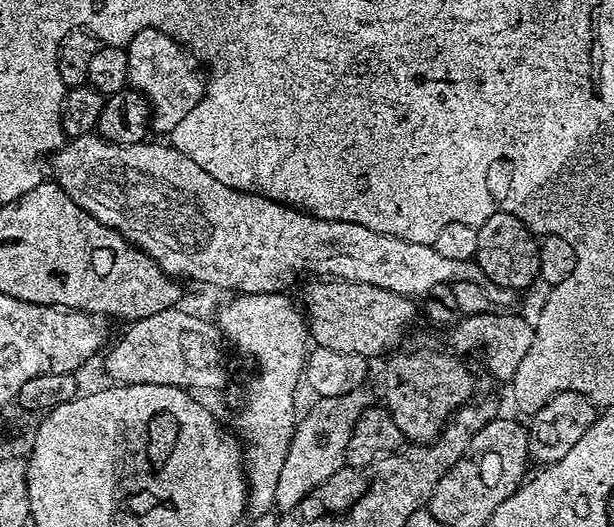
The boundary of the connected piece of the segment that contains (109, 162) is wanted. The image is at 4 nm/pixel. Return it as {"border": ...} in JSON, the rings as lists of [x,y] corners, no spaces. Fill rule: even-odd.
{"border":[[[97,134],[85,135],[79,139],[69,140],[65,145],[53,152],[54,159],[54,175],[53,182],[58,184],[60,189],[64,189],[64,193],[68,193],[68,197],[72,197],[72,201],[76,201],[76,205],[80,205],[80,209],[84,209],[92,217],[96,217],[96,221],[100,221],[104,225],[108,225],[116,233],[123,235],[127,241],[134,247],[139,247],[145,255],[152,257],[152,261],[156,261],[160,269],[165,275],[171,279],[185,281],[191,279],[194,283],[203,283],[206,287],[219,287],[222,291],[234,291],[238,295],[272,295],[275,293],[285,292],[285,287],[290,286],[294,281],[294,274],[310,275],[306,277],[325,277],[328,279],[343,279],[349,283],[363,283],[364,285],[376,285],[385,291],[391,291],[397,295],[407,297],[425,297],[436,285],[449,285],[456,281],[468,281],[472,285],[482,287],[484,293],[488,297],[491,305],[498,309],[506,309],[513,299],[516,299],[516,292],[507,287],[501,287],[495,283],[487,283],[484,273],[478,268],[478,264],[473,259],[465,259],[464,261],[452,261],[452,257],[440,257],[440,253],[436,253],[434,246],[428,243],[413,243],[412,241],[404,241],[400,237],[392,237],[384,233],[376,233],[372,229],[368,229],[364,225],[356,225],[348,221],[340,221],[339,219],[318,219],[301,209],[295,209],[289,205],[283,205],[275,200],[266,198],[265,195],[257,193],[247,193],[245,191],[237,191],[235,187],[225,187],[220,181],[216,181],[216,177],[212,177],[212,173],[208,173],[204,169],[200,169],[200,165],[196,165],[196,161],[192,161],[192,157],[184,157],[184,153],[180,153],[173,145],[167,145],[162,141],[154,141],[158,143],[150,143],[151,141],[143,141],[136,145],[116,145],[115,143],[107,143],[103,141]]]}

